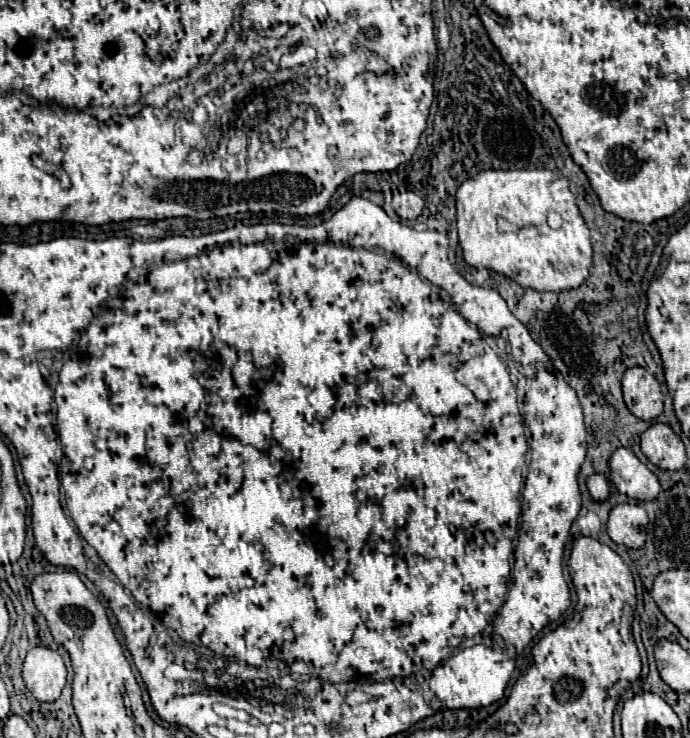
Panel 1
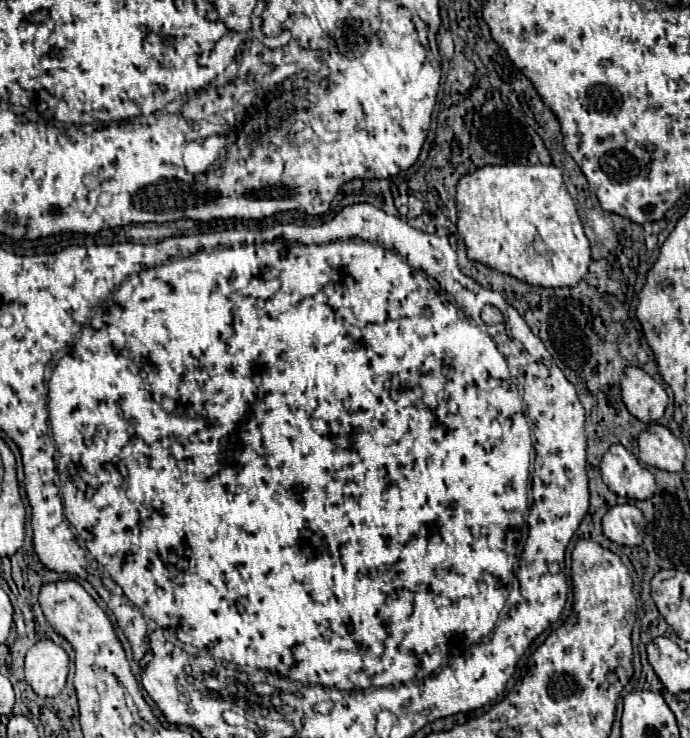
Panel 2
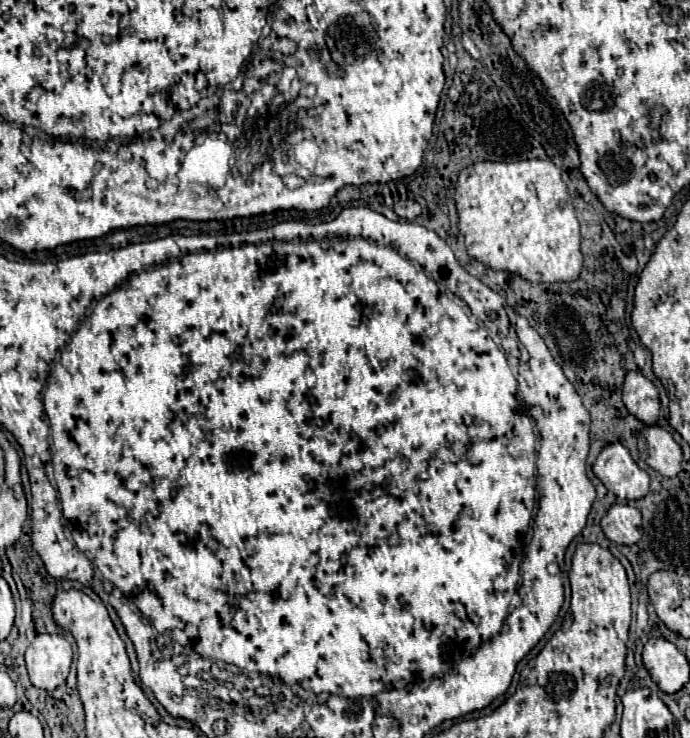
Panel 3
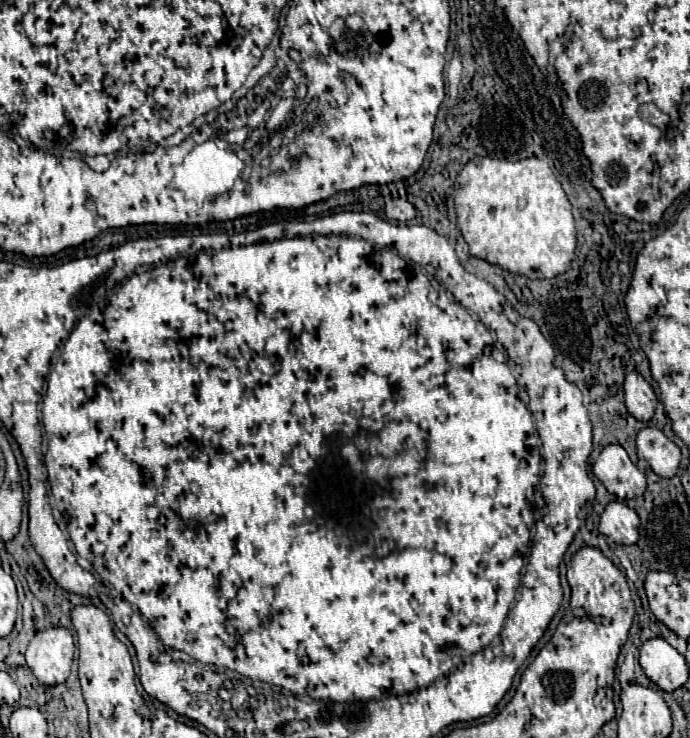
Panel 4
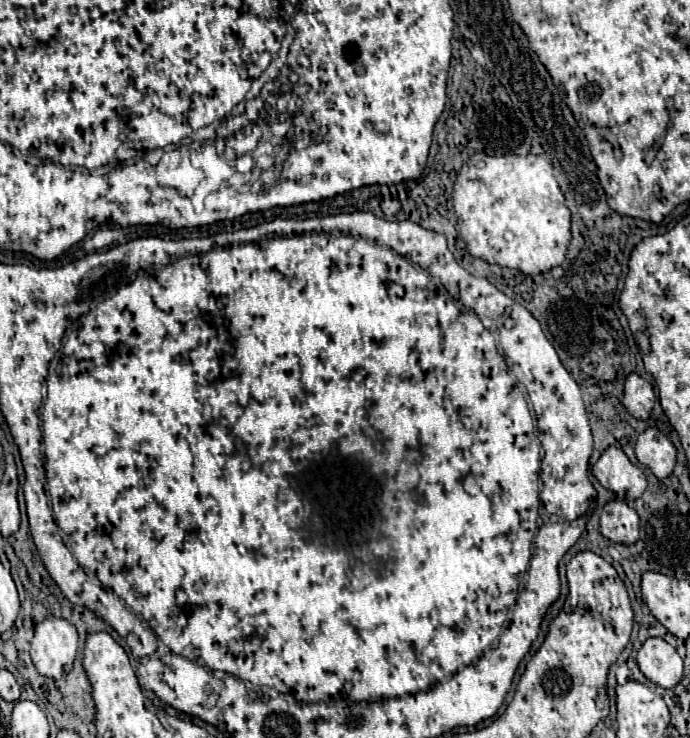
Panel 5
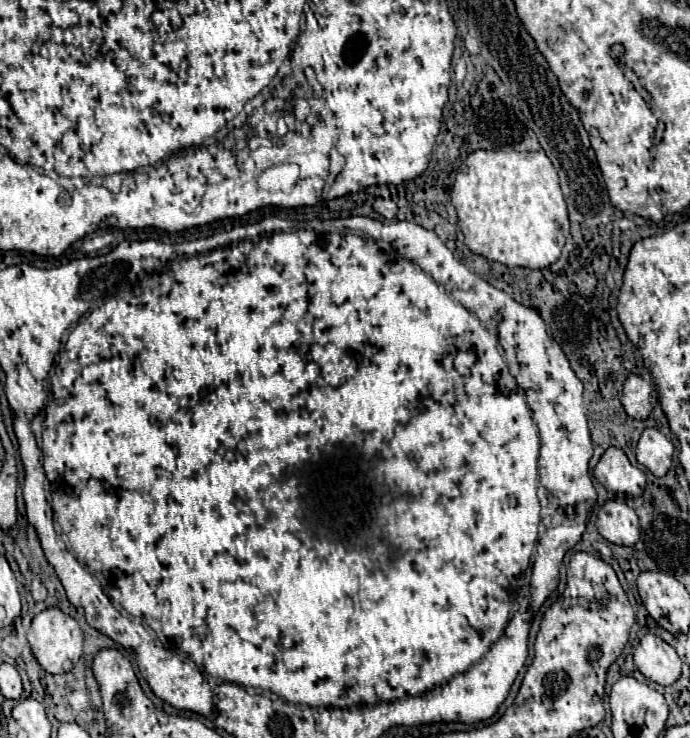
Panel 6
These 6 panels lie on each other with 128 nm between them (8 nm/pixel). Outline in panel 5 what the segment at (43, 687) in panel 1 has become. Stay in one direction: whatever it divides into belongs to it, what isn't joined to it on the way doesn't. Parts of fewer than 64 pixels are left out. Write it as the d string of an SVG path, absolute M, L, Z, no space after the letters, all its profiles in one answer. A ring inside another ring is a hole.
M48 616L34 628L30 657L42 676L64 678L74 664L78 652L76 628L56 616Z

